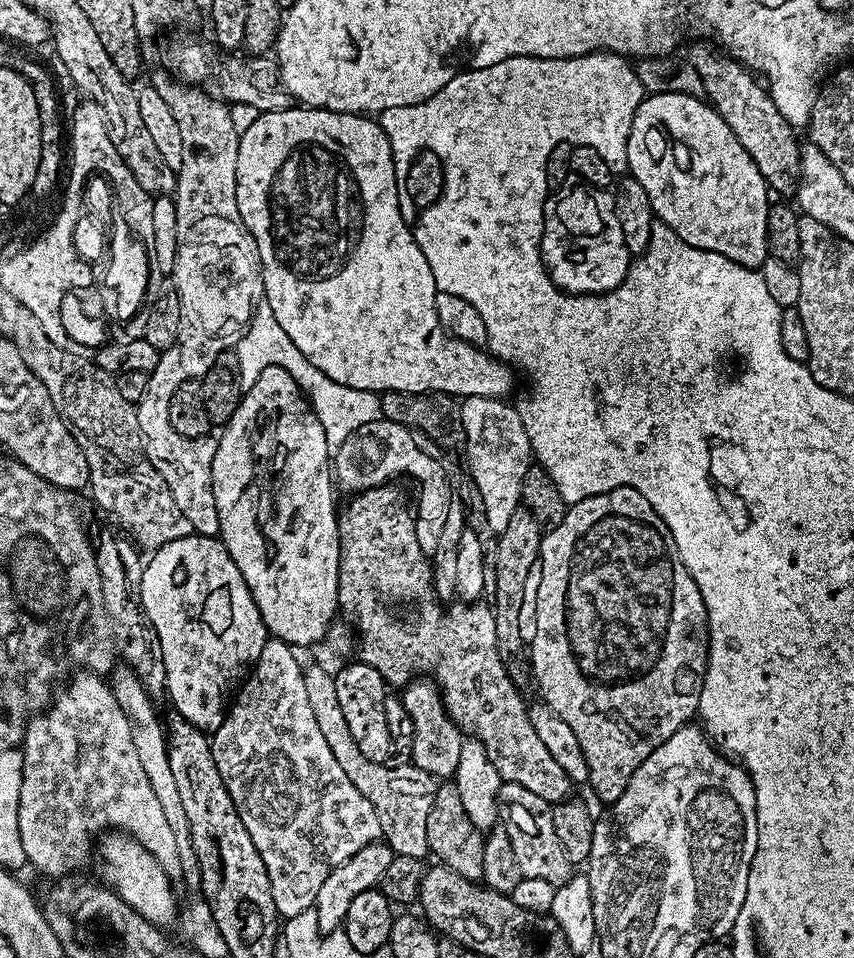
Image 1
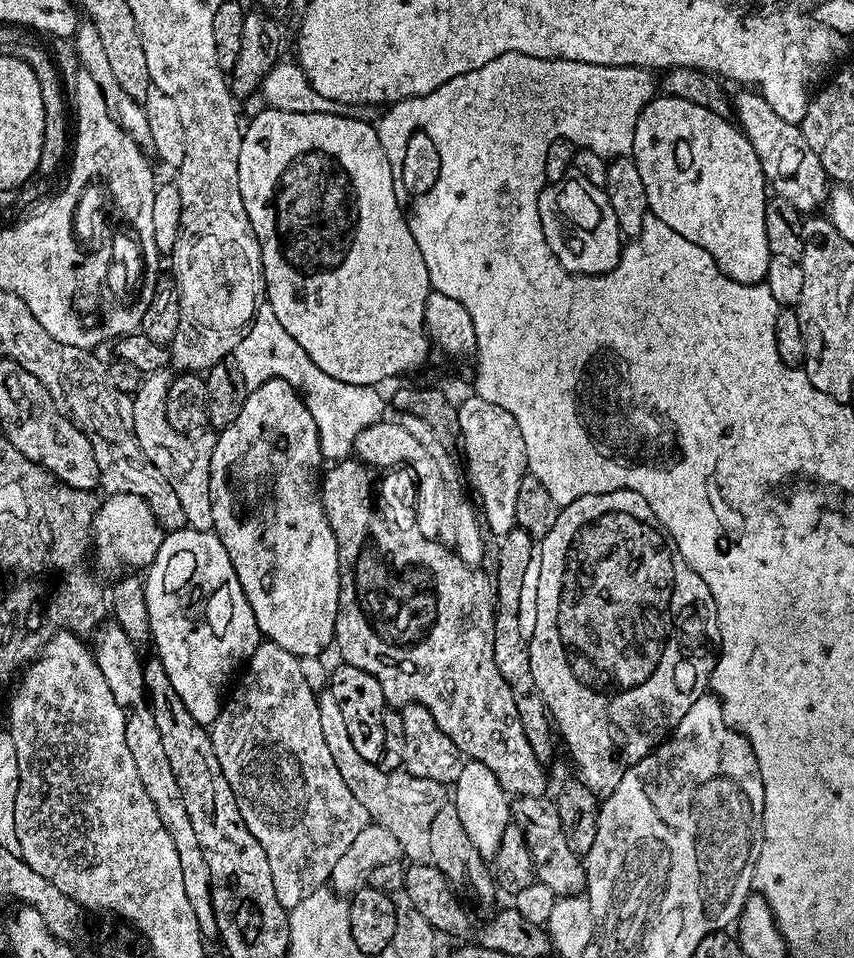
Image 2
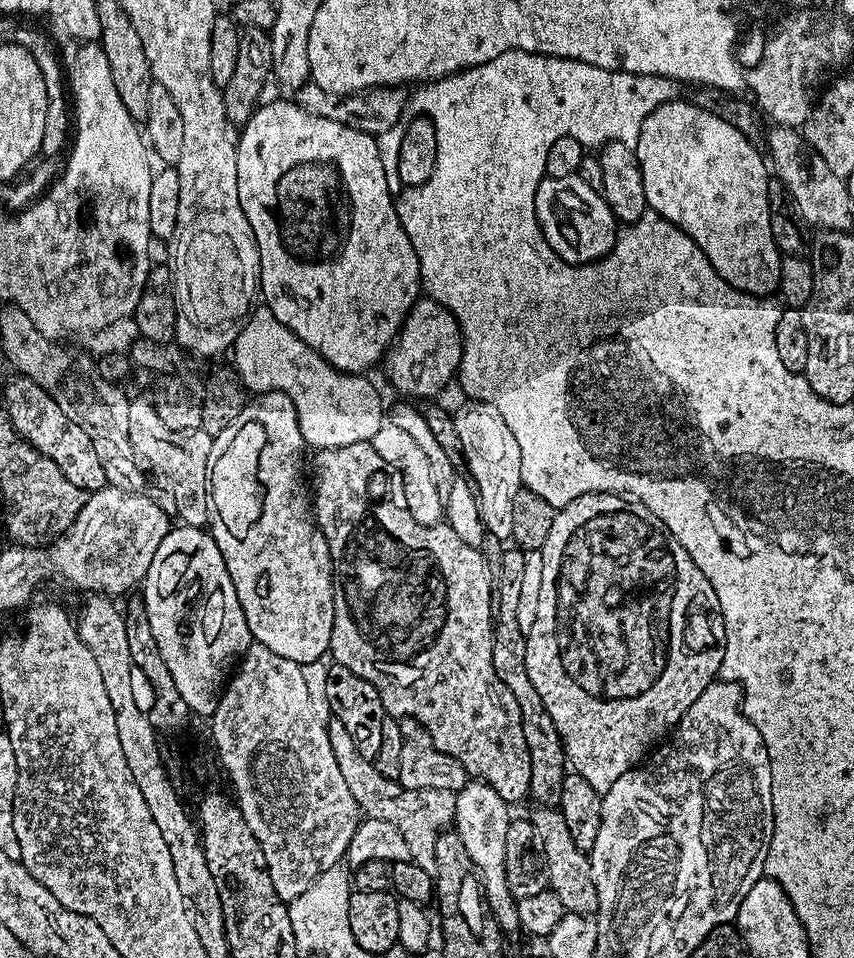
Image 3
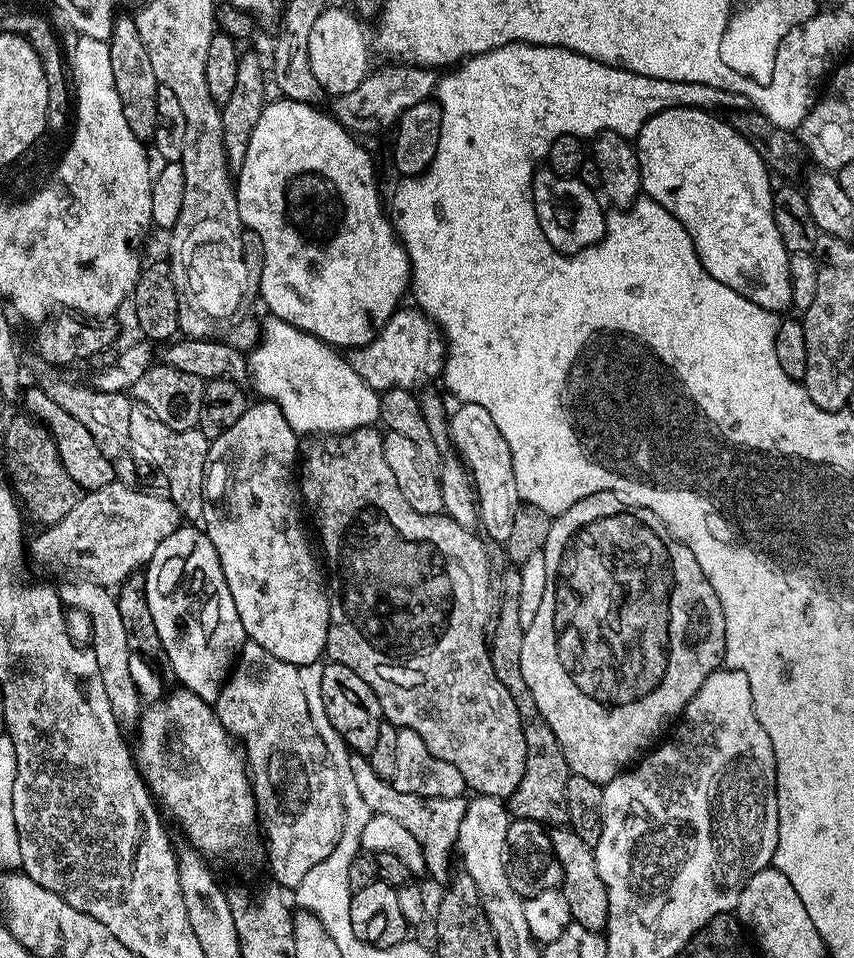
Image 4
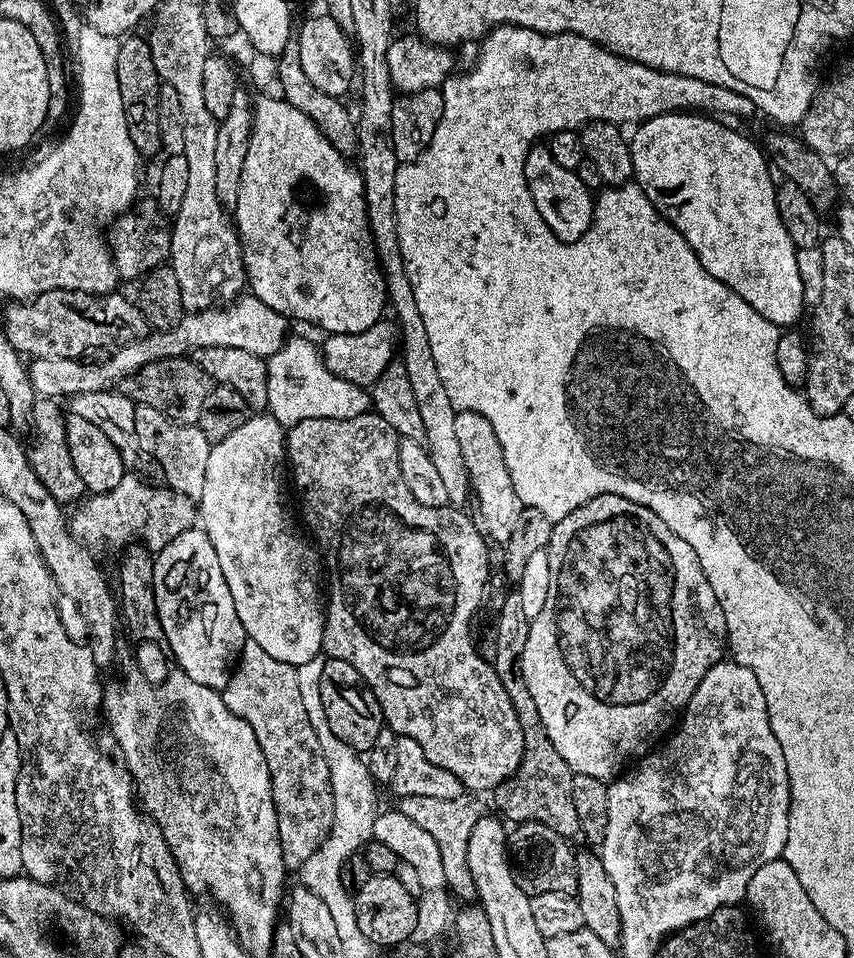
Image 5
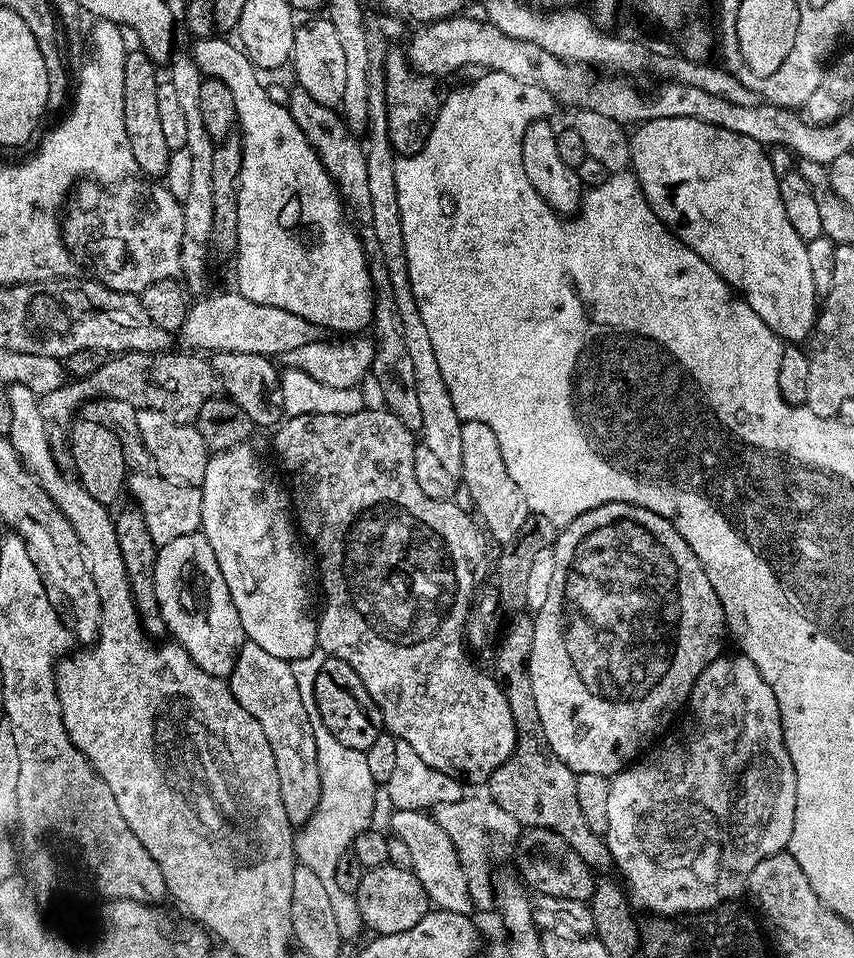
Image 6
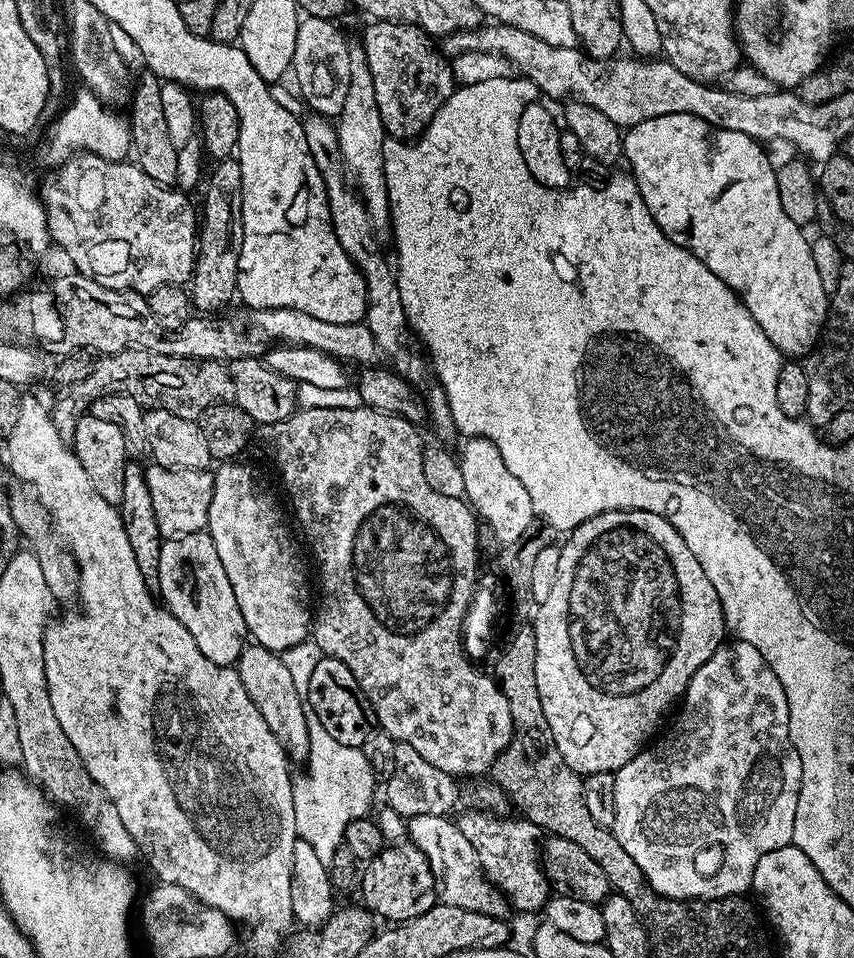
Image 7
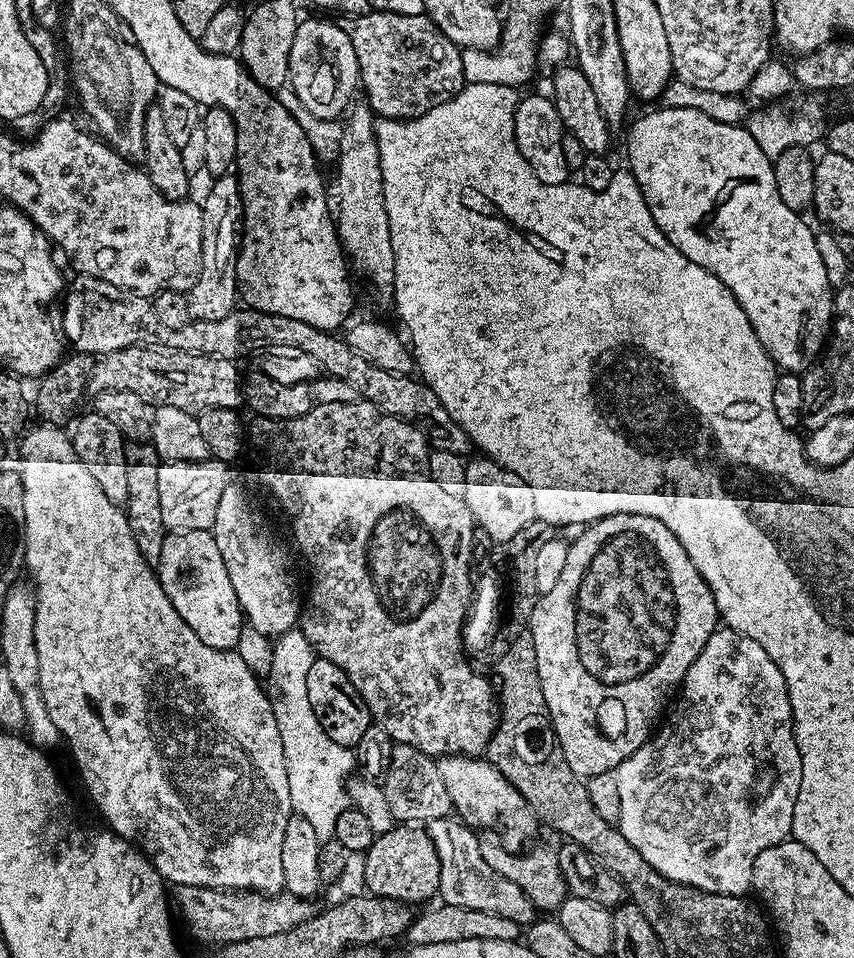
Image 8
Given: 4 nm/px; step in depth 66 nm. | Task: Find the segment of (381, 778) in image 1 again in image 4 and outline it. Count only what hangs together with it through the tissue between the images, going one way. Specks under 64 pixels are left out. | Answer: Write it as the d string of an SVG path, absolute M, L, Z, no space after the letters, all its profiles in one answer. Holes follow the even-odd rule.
M351 753L348 757L352 781L358 788L358 794L366 801L373 815L387 814L395 818L409 830L423 847L424 865L427 875L440 883L447 885L452 878L450 874L450 854L455 851L458 830L461 829L462 818L468 809L468 800L464 796L458 798L428 798L426 795L404 794L394 787L391 781L378 778L374 768L370 766L363 753Z

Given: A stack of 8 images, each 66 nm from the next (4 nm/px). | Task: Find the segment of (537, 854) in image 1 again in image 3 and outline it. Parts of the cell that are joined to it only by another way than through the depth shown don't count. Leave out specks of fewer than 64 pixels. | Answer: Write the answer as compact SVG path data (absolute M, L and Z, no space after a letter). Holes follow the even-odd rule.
M536 806L530 813L530 819L536 839L544 849L544 861L548 864L548 888L558 898L562 898L565 912L576 912L580 916L592 916L598 907L598 890L592 877L592 861L589 853L578 850L574 838L566 826L566 818L562 818L559 807Z

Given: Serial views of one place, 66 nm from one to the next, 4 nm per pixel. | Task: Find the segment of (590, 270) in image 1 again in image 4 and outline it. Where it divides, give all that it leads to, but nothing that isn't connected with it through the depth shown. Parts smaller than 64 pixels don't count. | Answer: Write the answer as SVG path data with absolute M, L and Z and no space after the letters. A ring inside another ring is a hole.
M547 166L541 168L540 173L537 171L531 177L530 191L538 222L546 238L552 243L553 248L565 254L585 252L588 248L594 248L604 236L606 208L601 197L578 178L559 176Z

